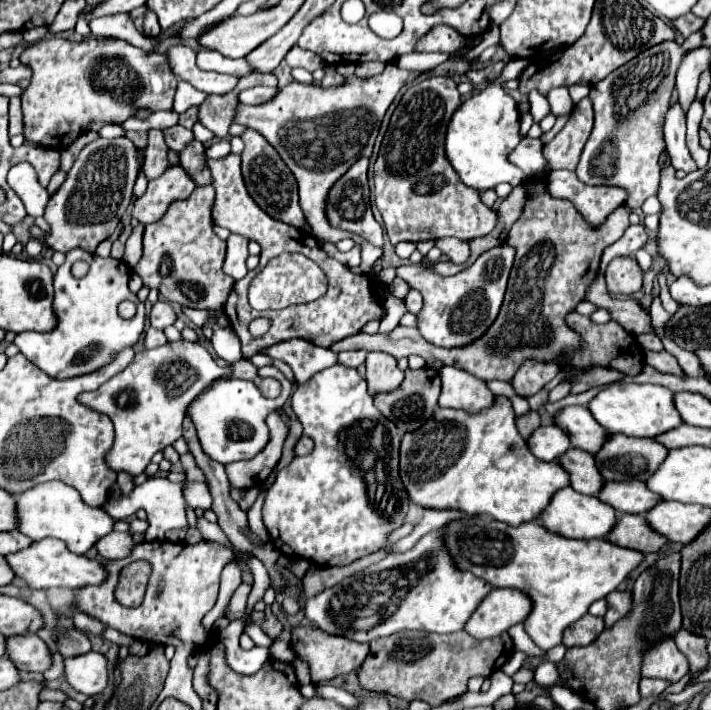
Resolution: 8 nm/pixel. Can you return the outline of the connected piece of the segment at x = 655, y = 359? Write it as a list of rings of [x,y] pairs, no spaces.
[[[661,350],[661,352],[645,352],[645,360],[647,360],[649,366],[653,366],[655,370],[659,370],[663,374],[675,374],[675,376],[685,376],[687,378],[687,374],[683,372],[683,368],[675,360],[675,356],[669,354],[667,350]]]

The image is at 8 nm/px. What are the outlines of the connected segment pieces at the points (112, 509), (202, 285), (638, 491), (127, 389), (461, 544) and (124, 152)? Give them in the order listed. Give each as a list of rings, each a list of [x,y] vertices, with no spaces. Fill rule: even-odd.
[[[151,476],[147,478],[143,484],[139,484],[129,496],[117,496],[117,498],[109,498],[109,502],[103,506],[105,510],[109,510],[109,514],[113,514],[113,518],[117,520],[125,520],[129,516],[133,516],[139,508],[143,508],[147,512],[149,528],[144,534],[146,541],[163,541],[165,532],[173,530],[173,528],[187,528],[187,516],[185,516],[185,500],[181,498],[181,484],[173,484],[163,476]]]
[[[201,186],[201,188],[195,188],[189,198],[173,202],[161,220],[147,224],[145,236],[143,236],[143,256],[137,262],[135,272],[141,276],[145,286],[159,290],[161,296],[165,296],[169,302],[177,302],[185,308],[203,308],[203,310],[209,308],[219,312],[223,310],[235,280],[223,274],[221,270],[225,260],[225,242],[213,232],[213,216],[211,216],[213,204],[215,204],[213,186]]]
[[[607,482],[599,498],[613,506],[617,512],[627,514],[647,514],[651,508],[661,504],[661,496],[651,492],[645,482]]]
[[[187,340],[169,342],[157,350],[143,350],[121,374],[113,376],[95,392],[85,392],[81,402],[111,418],[115,426],[115,442],[107,454],[113,470],[141,474],[157,450],[173,444],[183,434],[183,418],[191,400],[215,378],[231,374],[230,365],[220,367],[211,354]],[[181,386],[181,388],[177,388]]]
[[[481,516],[447,524],[447,546],[461,570],[471,570],[495,588],[523,590],[533,600],[525,632],[543,652],[563,644],[563,632],[583,618],[595,600],[617,590],[645,558],[637,550],[621,548],[607,540],[573,542],[537,522],[523,522],[515,528]]]
[[[97,138],[93,140],[91,144],[87,144],[81,154],[77,156],[73,168],[67,172],[67,178],[65,182],[61,184],[61,188],[49,198],[49,204],[45,208],[45,220],[49,224],[49,234],[45,234],[39,226],[31,226],[31,234],[35,238],[43,238],[43,244],[49,246],[51,250],[57,250],[57,252],[67,252],[71,248],[85,248],[85,250],[95,250],[97,244],[105,238],[109,238],[123,212],[127,210],[129,202],[131,202],[131,194],[133,194],[133,184],[137,180],[137,174],[139,174],[139,162],[135,158],[135,146],[129,138],[113,138],[113,140],[105,140],[105,138]]]

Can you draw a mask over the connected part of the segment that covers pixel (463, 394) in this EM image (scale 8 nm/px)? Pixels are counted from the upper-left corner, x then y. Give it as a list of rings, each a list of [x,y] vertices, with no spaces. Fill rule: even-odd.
[[[443,366],[439,376],[443,382],[439,396],[441,408],[457,408],[467,414],[477,414],[495,404],[495,394],[479,378],[453,366]]]

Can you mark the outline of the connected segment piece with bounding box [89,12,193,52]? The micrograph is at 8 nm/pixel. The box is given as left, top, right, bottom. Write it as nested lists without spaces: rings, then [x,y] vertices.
[[[121,12],[121,14],[113,14],[113,16],[101,16],[101,18],[95,18],[93,24],[89,24],[91,28],[91,34],[95,38],[123,38],[123,40],[129,40],[133,46],[137,48],[143,48],[145,52],[151,50],[155,52],[155,46],[161,42],[161,40],[167,40],[171,36],[175,36],[177,30],[181,30],[185,24],[189,24],[193,20],[183,20],[183,22],[177,22],[173,24],[171,28],[163,30],[159,36],[155,38],[147,38],[143,36],[135,24],[133,24],[133,18],[129,12]]]

